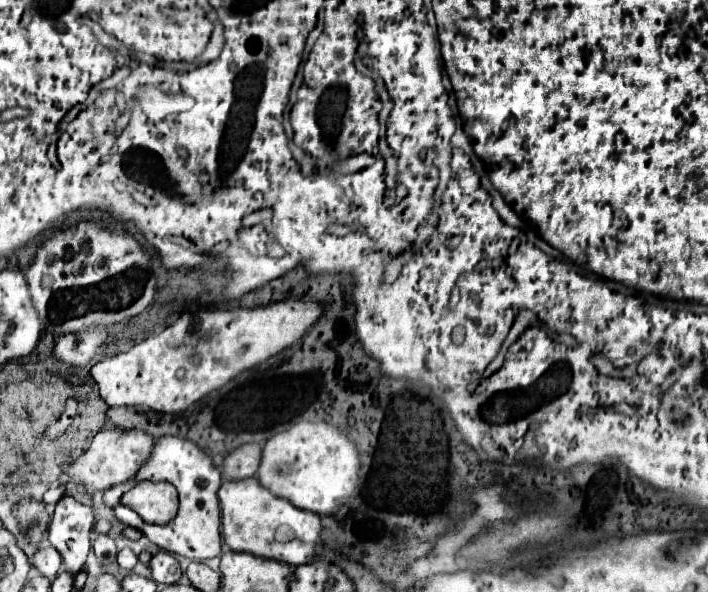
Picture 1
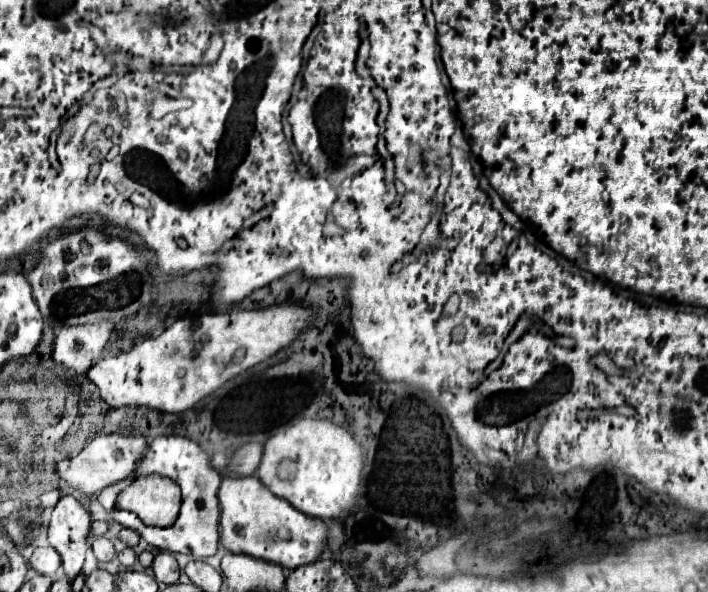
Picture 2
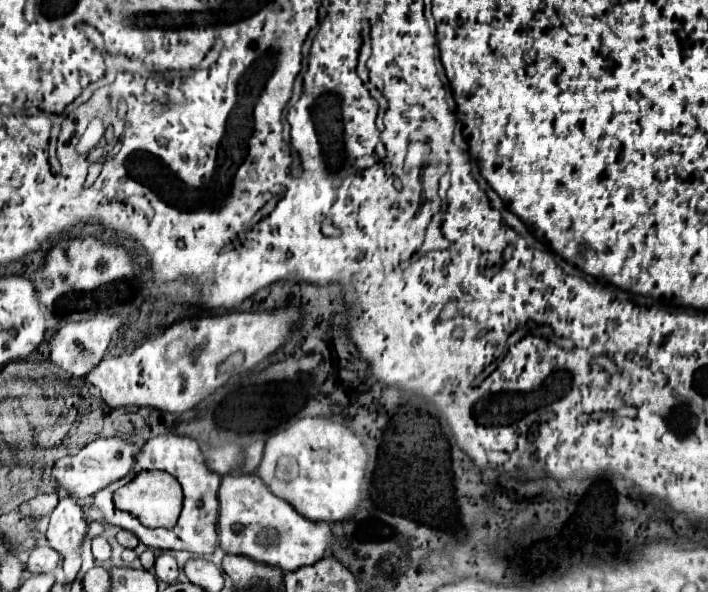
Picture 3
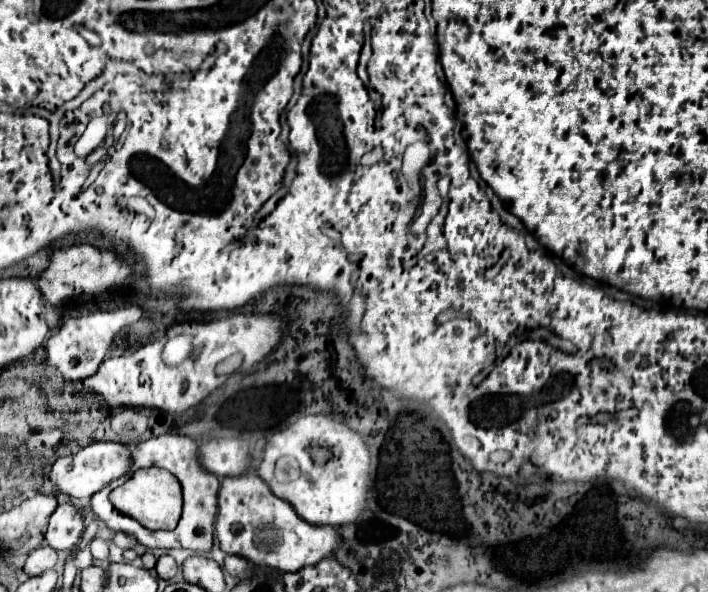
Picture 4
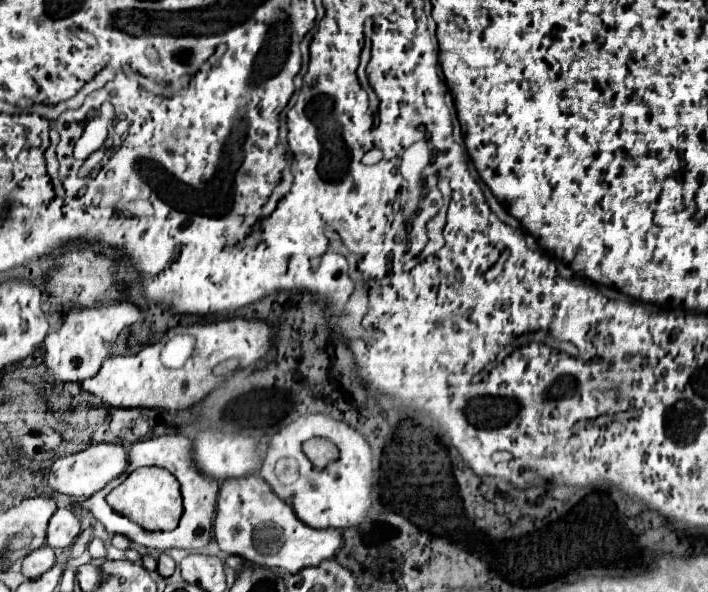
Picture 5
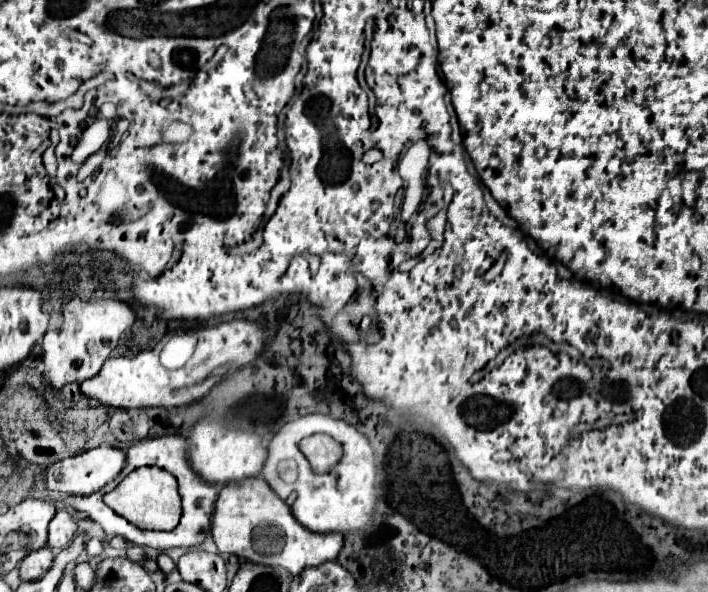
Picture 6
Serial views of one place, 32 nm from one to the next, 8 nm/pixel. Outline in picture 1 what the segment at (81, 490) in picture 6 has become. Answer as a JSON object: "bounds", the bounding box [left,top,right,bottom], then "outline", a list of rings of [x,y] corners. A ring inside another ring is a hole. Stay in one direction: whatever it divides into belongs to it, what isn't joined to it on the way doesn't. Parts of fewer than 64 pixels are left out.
{"bounds":[64,428,156,490],"outline":[[[122,428],[100,430],[96,434],[96,438],[92,440],[88,452],[84,456],[80,456],[78,460],[74,460],[74,466],[64,464],[64,474],[68,474],[68,478],[78,480],[78,484],[82,484],[84,490],[88,490],[88,488],[90,490],[108,490],[112,486],[122,484],[136,476],[136,472],[140,470],[144,460],[150,458],[154,442],[156,442],[156,438],[142,430],[122,430]]]}

